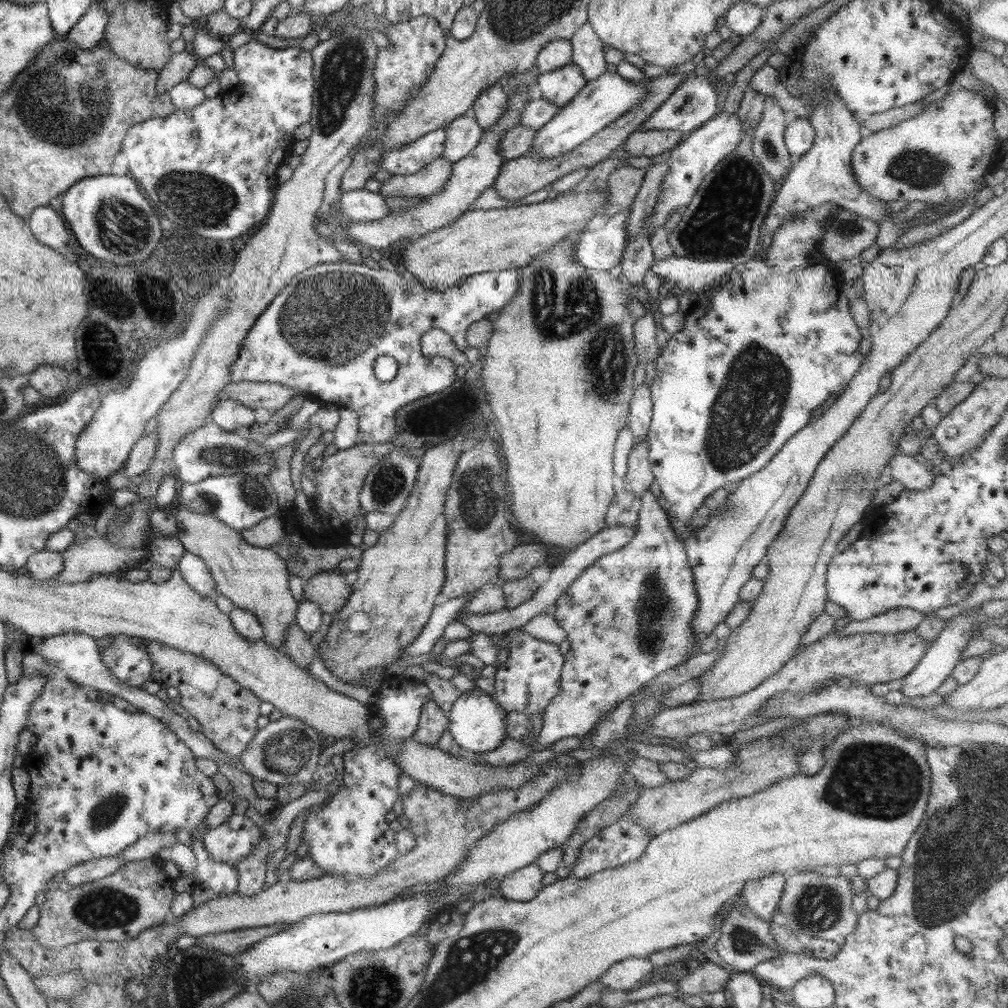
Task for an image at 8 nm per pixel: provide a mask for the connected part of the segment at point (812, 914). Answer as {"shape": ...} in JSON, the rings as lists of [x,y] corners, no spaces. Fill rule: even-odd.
{"shape":[[[813,871],[789,874],[785,880],[784,893],[781,896],[777,912],[784,916],[786,926],[791,927],[795,934],[803,938],[823,938],[841,945],[844,944],[845,938],[854,932],[858,923],[858,914],[851,906],[853,893],[850,880],[841,876],[822,876]]]}

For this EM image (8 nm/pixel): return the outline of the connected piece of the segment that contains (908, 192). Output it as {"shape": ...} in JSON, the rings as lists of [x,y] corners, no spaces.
{"shape":[[[954,87],[944,99],[928,104],[918,116],[862,138],[853,150],[852,168],[857,182],[878,200],[920,200],[928,206],[964,200],[972,191],[980,190],[981,178],[984,183],[985,173],[1000,167],[1006,156],[994,128],[993,104],[976,92]]]}

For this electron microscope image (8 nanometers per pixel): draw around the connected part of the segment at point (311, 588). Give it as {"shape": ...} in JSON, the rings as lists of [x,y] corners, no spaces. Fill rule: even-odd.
{"shape":[[[328,570],[305,579],[303,586],[306,601],[316,603],[328,615],[336,615],[351,593],[351,586],[344,583],[340,571]]]}

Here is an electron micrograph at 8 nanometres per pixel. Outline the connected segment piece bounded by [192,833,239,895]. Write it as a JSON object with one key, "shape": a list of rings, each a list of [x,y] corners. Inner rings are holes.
{"shape":[[[194,833],[192,837],[192,851],[196,854],[196,863],[198,863],[196,876],[199,882],[206,884],[216,895],[236,892],[239,884],[236,865],[214,860],[214,857],[204,849],[201,838],[198,833]]]}

